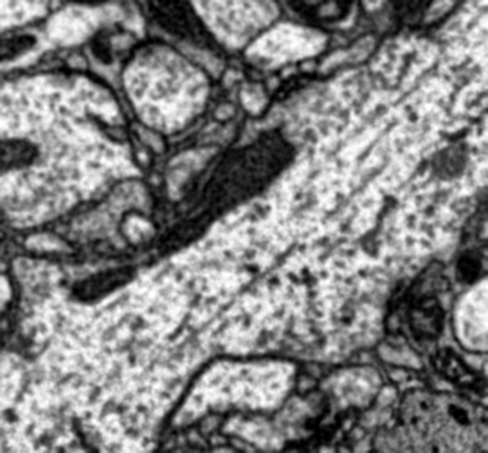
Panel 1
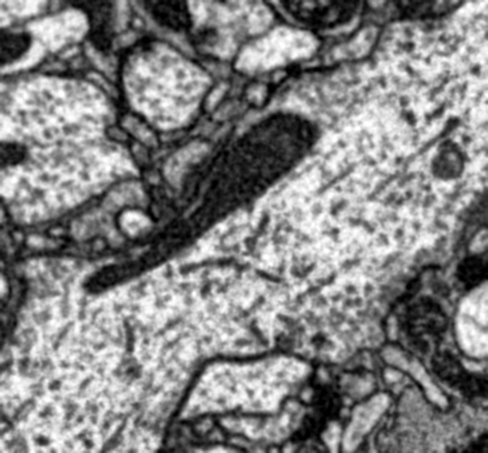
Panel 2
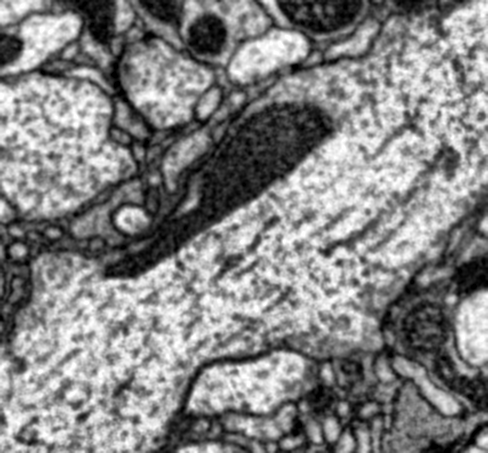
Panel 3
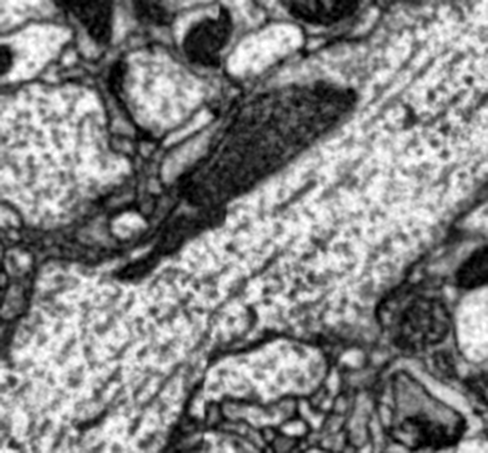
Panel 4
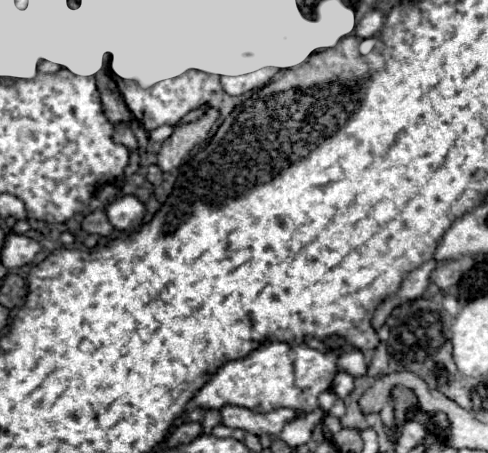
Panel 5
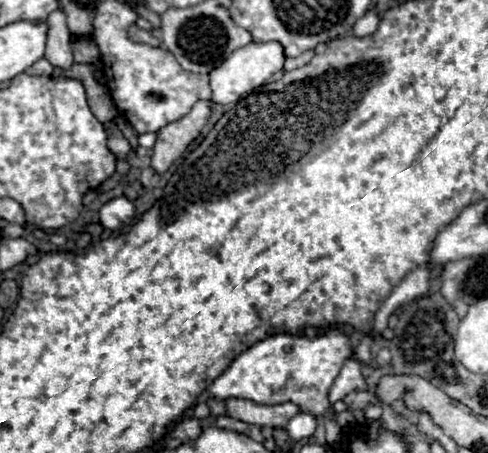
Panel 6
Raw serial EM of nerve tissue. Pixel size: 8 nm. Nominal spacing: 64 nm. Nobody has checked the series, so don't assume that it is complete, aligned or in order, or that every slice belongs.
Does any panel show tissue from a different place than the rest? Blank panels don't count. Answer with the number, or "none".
none

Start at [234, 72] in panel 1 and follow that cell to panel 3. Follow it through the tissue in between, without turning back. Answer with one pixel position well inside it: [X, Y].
[210, 102]

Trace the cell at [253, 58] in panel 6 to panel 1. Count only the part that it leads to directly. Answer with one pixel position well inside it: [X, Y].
[287, 42]

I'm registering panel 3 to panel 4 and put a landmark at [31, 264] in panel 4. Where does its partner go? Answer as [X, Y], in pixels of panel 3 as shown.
[32, 255]

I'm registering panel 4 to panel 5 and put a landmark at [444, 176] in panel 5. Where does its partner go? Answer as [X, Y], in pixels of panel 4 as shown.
[445, 167]

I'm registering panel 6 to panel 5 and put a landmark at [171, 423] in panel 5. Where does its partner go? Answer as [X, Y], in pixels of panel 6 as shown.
[177, 419]

